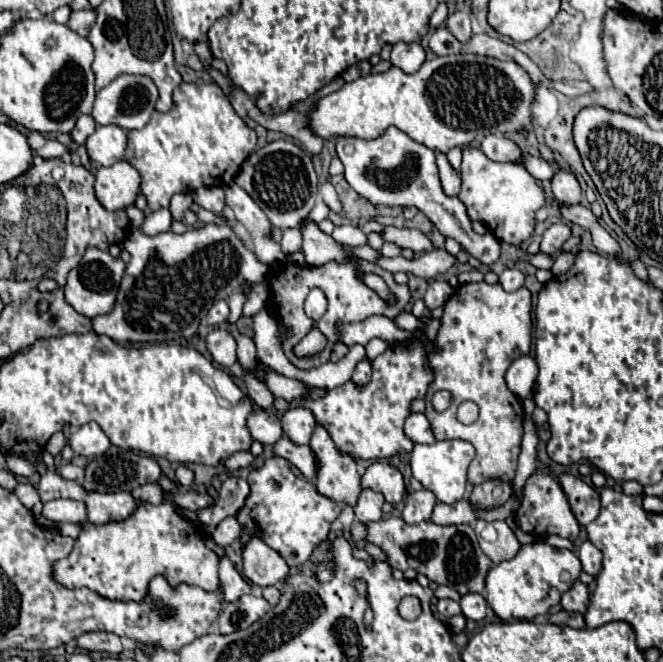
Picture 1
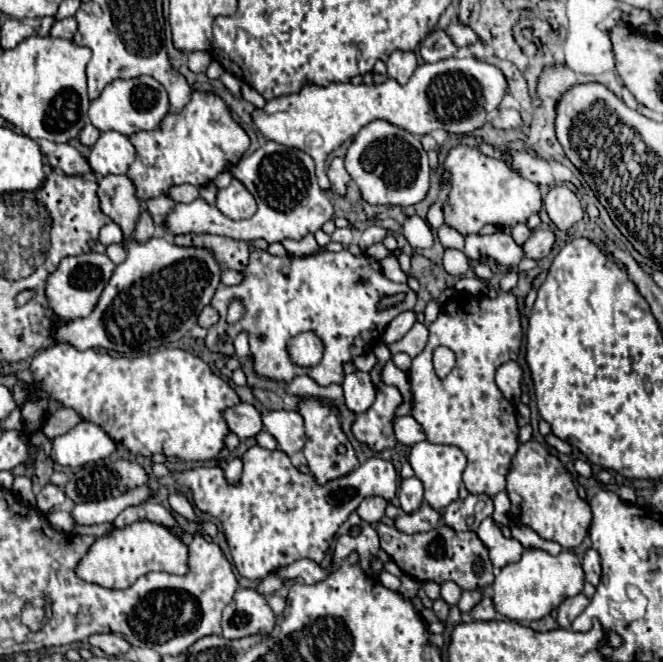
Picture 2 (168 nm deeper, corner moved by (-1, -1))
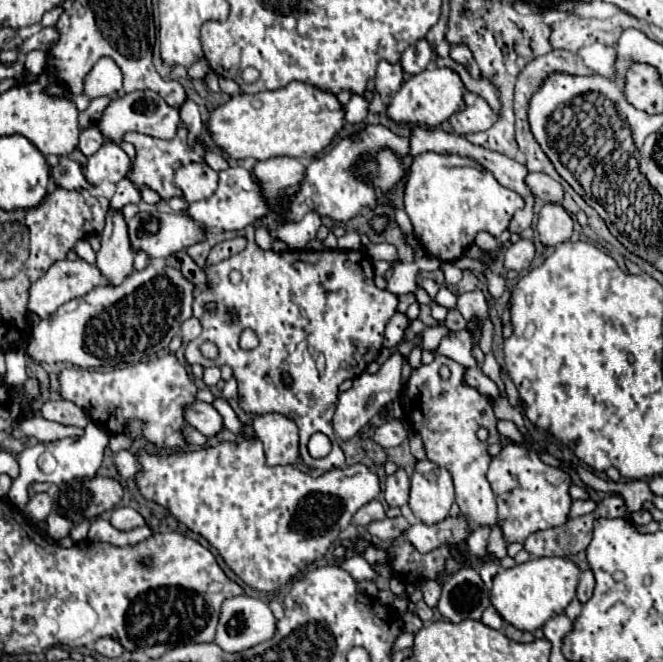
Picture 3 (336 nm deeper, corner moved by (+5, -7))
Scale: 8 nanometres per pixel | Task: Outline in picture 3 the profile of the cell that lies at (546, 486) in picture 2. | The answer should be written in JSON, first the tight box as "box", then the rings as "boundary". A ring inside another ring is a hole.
{"box":[486,444,572,542],"boundary":[[[510,444],[492,458],[486,476],[496,494],[498,524],[506,536],[506,542],[524,542],[530,534],[562,526],[568,520],[572,504],[568,488],[572,480],[562,468],[544,464],[536,452]]]}

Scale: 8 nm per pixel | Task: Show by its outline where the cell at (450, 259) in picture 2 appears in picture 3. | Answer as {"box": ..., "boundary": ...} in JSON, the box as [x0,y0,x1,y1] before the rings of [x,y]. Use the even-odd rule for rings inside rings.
{"box":[442,264,462,286],"boundary":[[[442,264],[442,270],[444,270],[444,280],[446,280],[446,286],[454,286],[462,280],[462,270],[456,268],[454,264]]]}

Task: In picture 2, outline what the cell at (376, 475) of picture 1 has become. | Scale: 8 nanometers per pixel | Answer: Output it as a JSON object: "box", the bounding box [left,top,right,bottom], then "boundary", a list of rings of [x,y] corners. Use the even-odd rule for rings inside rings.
{"box":[170,444,398,580],"boundary":[[[256,444],[246,450],[242,462],[244,470],[238,484],[230,484],[224,478],[222,466],[198,466],[182,472],[172,470],[170,474],[180,486],[192,492],[198,510],[220,520],[234,566],[248,580],[262,580],[302,558],[320,562],[336,530],[364,498],[382,496],[390,502],[398,488],[398,474],[392,462],[384,458],[370,458],[324,486],[320,486],[312,474],[302,474],[294,468],[282,450],[264,450]]]}

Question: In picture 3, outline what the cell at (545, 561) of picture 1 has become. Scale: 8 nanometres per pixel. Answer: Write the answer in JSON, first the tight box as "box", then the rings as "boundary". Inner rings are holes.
{"box":[490,558,578,632],"boundary":[[[532,558],[514,568],[502,568],[494,576],[490,602],[498,614],[518,630],[534,632],[556,614],[562,614],[576,596],[578,566],[568,558]]]}

